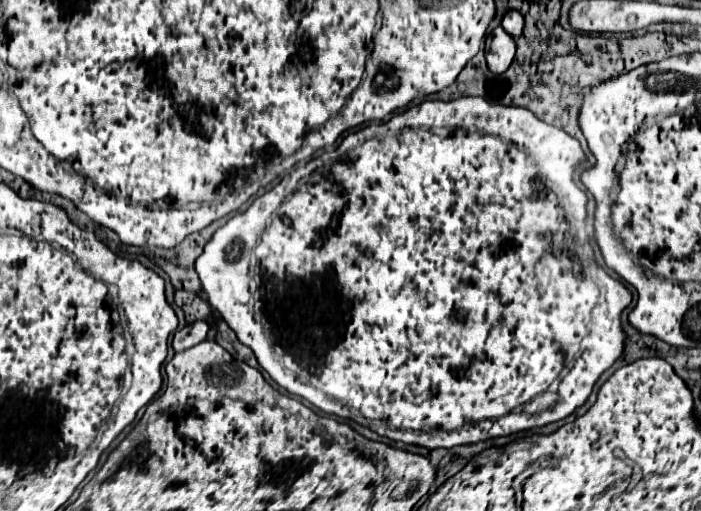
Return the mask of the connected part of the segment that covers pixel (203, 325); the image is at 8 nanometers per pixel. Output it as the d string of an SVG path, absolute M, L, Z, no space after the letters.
M196 321L192 325L186 325L184 329L176 331L174 337L172 337L172 347L174 351L184 351L188 347L194 347L198 343L202 343L206 339L206 333L208 333L208 323L206 321Z

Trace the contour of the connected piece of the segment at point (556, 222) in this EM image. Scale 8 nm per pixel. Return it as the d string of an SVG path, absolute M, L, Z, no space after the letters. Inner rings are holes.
M482 97L424 101L404 113L394 115L388 123L374 123L358 133L350 133L334 151L320 153L300 169L288 173L272 191L258 195L244 213L236 213L206 243L204 253L196 259L196 273L212 309L220 313L220 317L236 333L238 341L254 351L260 367L270 373L270 377L289 395L302 397L324 414L356 421L382 437L426 447L430 451L432 443L452 449L456 445L472 445L492 437L544 427L571 415L576 407L582 407L598 377L622 357L626 333L622 329L620 315L632 301L630 289L598 267L590 237L588 233L582 233L586 229L588 197L574 183L574 169L584 161L586 155L578 139L540 121L524 107L506 107L500 103L490 103ZM296 313L304 313L304 319L296 319ZM300 327L304 327L304 337L296 333ZM268 343L278 347L280 357L272 347L268 347ZM570 355L574 357L574 365L559 384L560 397L556 405L537 415L524 411L516 413L518 407L548 391Z

